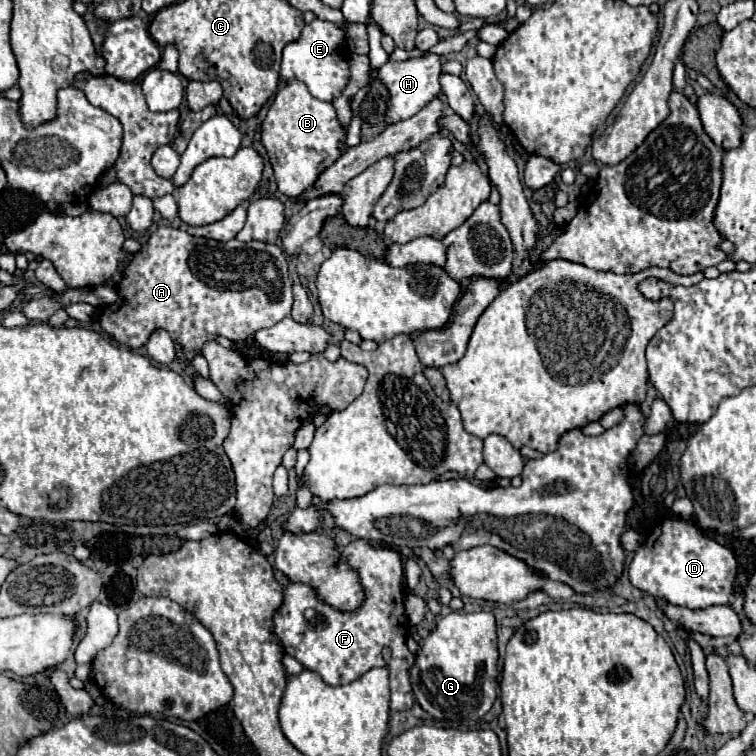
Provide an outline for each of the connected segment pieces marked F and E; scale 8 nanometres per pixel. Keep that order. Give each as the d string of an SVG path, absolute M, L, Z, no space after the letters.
M364 540L350 542L342 550L342 560L358 572L364 588L364 602L354 612L342 612L322 602L308 584L290 584L284 592L284 604L274 614L274 632L278 634L286 654L296 658L304 668L318 672L330 686L348 684L370 668L390 668L390 710L410 710L414 694L408 668L414 654L406 646L408 618L404 614L404 570L400 554L392 548L374 548Z
M312 20L310 24L306 24L300 32L300 36L286 44L284 48L284 56L282 56L282 70L280 70L280 78L284 82L290 82L290 74L294 74L294 80L300 80L306 84L308 92L318 98L318 100L326 100L332 102L336 98L342 96L348 78L350 78L350 68L348 68L348 52L344 50L344 34L346 28L342 24L334 24L334 22L326 22L326 20Z

